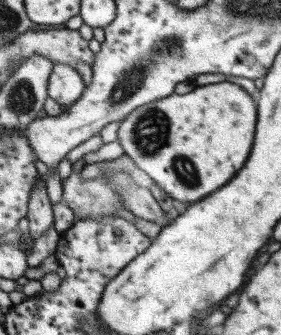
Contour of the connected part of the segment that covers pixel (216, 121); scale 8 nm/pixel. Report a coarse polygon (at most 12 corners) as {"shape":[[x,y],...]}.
{"shape":[[224,80],[137,107],[118,141],[174,199],[246,165],[258,106]]}

